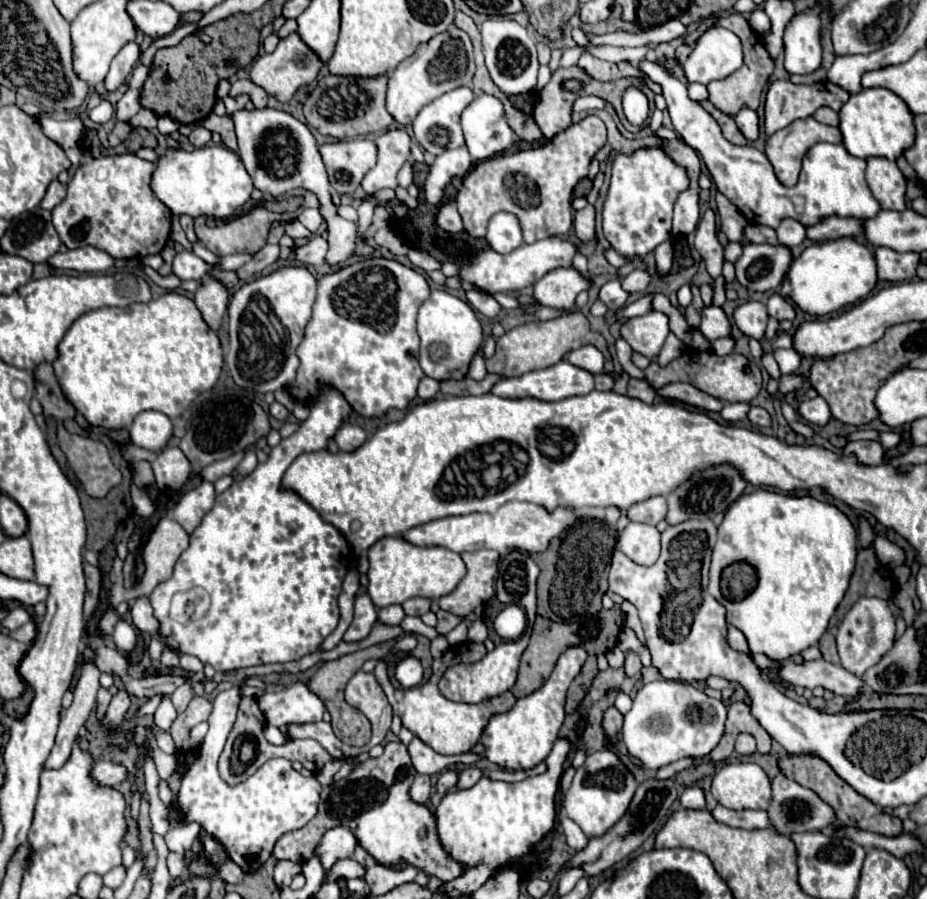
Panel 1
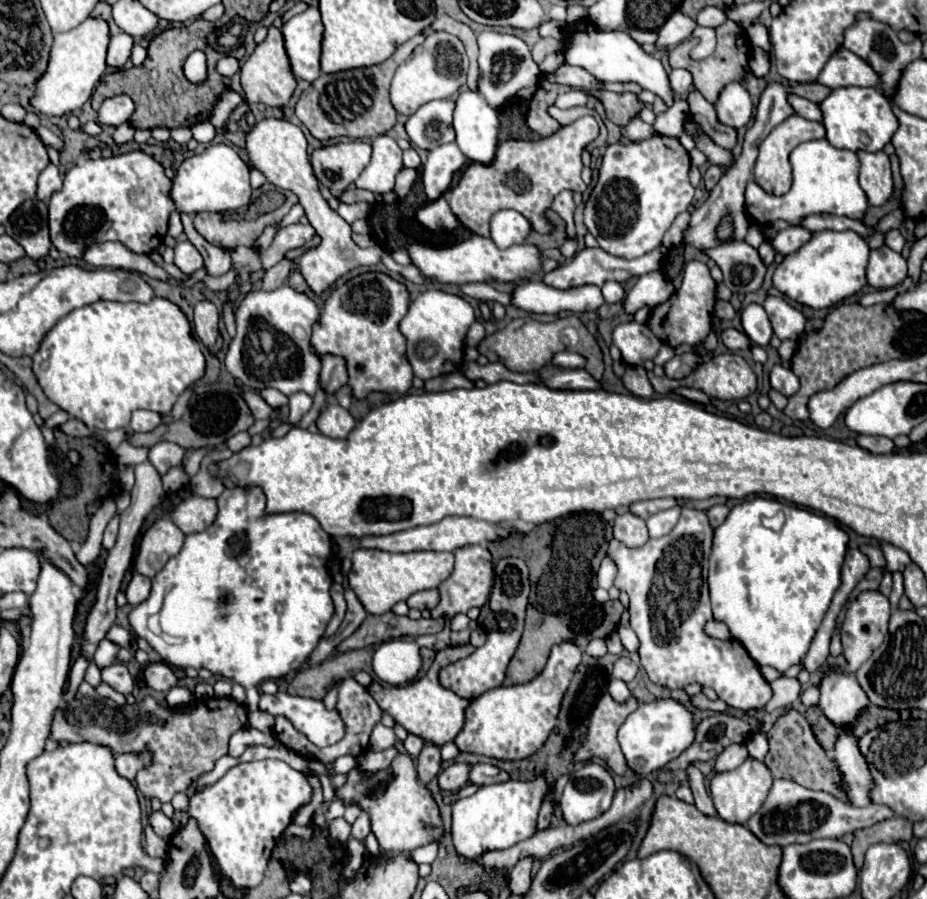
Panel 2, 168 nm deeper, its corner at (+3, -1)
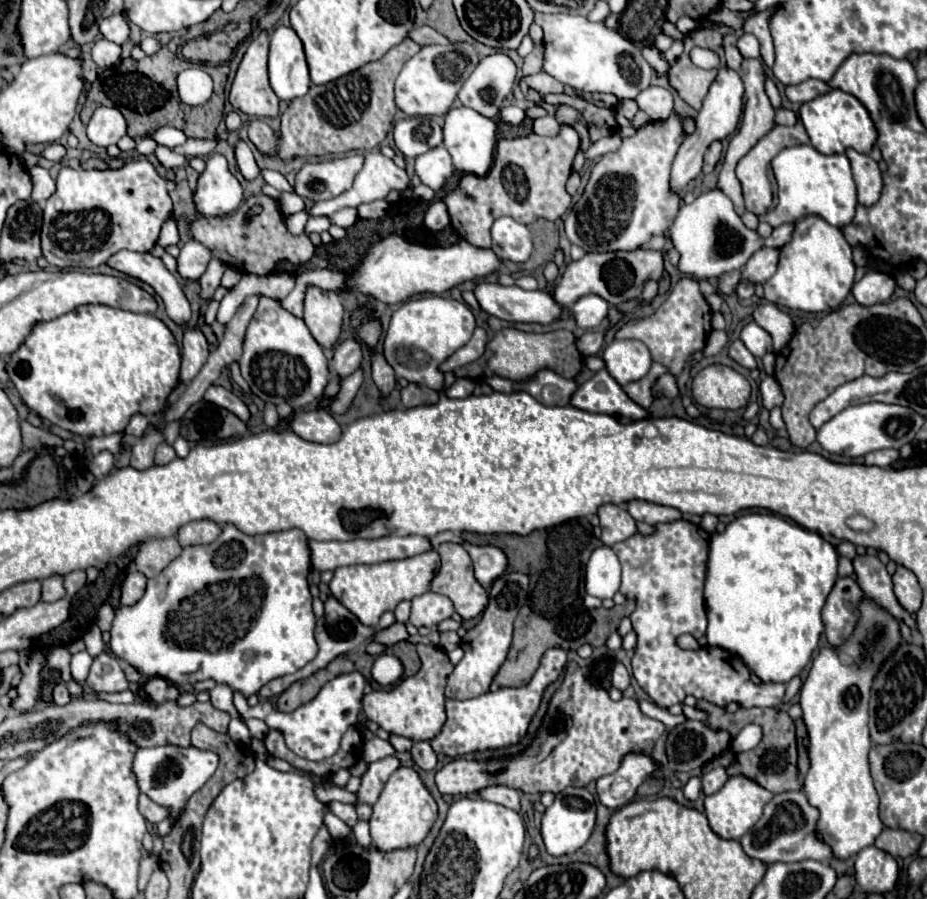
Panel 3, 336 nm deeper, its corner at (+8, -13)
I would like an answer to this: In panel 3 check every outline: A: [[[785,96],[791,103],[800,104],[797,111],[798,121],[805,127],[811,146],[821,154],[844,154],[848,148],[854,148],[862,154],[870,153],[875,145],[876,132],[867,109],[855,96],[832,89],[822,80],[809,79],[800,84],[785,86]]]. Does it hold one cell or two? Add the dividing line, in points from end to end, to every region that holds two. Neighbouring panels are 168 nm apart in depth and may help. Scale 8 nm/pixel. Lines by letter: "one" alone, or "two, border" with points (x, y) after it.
A: two, border (831, 89), (815, 96), (800, 104)

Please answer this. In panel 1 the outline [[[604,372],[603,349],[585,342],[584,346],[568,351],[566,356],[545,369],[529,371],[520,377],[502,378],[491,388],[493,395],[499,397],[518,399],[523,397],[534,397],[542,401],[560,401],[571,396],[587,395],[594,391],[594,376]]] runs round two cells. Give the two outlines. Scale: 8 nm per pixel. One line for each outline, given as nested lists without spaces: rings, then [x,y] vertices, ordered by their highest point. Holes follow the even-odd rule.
[[[585,342],[584,346],[578,347],[575,350],[568,351],[565,358],[571,365],[585,369],[593,376],[604,372],[603,349],[599,351],[597,347],[589,345],[589,342]]]
[[[564,357],[551,367],[529,371],[520,377],[502,378],[493,385],[491,393],[499,397],[512,399],[534,397],[534,399],[541,399],[542,401],[560,401],[571,396],[587,395],[588,392],[594,390],[593,374],[581,369],[581,367],[571,365]]]

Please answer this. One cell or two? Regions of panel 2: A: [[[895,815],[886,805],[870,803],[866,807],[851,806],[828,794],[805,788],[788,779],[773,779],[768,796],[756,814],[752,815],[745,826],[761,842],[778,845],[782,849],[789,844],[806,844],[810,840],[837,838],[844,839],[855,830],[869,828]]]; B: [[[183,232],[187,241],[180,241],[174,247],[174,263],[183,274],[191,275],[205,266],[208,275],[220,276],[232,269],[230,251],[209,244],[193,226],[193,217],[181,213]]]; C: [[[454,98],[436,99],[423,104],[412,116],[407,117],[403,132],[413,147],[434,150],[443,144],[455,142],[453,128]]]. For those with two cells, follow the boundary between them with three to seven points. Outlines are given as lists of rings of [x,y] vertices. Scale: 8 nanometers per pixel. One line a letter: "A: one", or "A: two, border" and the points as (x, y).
A: one
B: two, border (187, 240), (201, 256), (204, 265)
C: one

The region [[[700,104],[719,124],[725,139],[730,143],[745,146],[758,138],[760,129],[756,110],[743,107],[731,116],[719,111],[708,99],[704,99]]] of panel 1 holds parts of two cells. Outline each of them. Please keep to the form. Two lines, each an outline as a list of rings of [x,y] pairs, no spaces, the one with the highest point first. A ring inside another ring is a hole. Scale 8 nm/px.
[[[708,99],[701,101],[701,107],[710,113],[711,117],[715,119],[715,122],[719,124],[719,128],[727,141],[734,143],[735,145],[745,146],[750,144],[750,142],[743,136],[743,133],[739,131],[735,120],[731,115],[727,115],[722,111],[719,111],[717,107],[714,107]]]
[[[743,107],[732,116],[739,131],[743,133],[743,136],[746,137],[749,142],[755,141],[760,133],[757,115],[756,110],[750,107]]]

